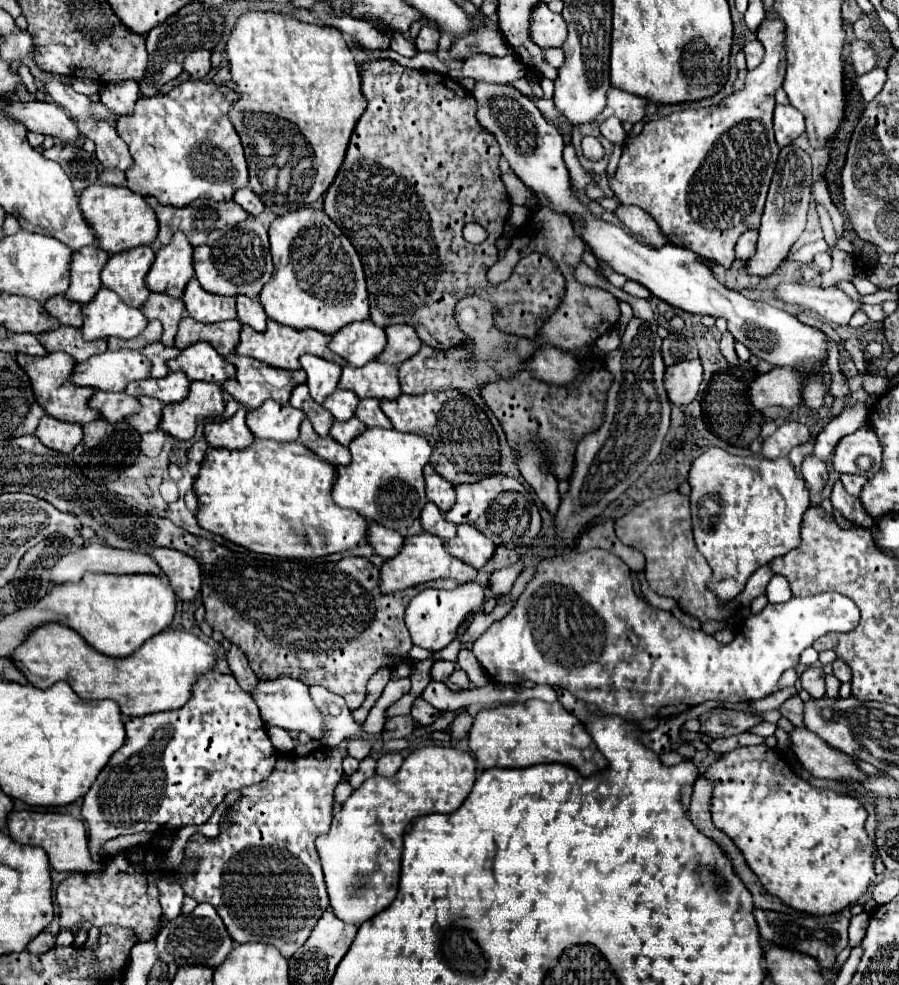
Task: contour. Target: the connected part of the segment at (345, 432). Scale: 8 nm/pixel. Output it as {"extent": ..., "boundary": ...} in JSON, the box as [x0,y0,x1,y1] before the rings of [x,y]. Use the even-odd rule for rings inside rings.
{"extent":[330,417,366,445],"boundary":[[[352,417],[348,421],[334,421],[334,425],[330,429],[330,435],[342,445],[350,445],[350,441],[356,435],[360,435],[364,429],[366,429],[366,425],[358,417]]]}

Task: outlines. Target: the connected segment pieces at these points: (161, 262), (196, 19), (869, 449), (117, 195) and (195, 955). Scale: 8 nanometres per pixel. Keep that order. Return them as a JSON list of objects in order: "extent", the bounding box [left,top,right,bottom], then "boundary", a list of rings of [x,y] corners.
[{"extent":[146,233,194,297],"boundary":[[[174,233],[168,245],[162,245],[156,253],[156,261],[152,263],[146,285],[150,291],[164,291],[172,297],[182,297],[186,283],[194,277],[194,259],[192,259],[192,245],[184,233]]]},{"extent":[140,1,222,97],"boundary":[[[190,1],[184,5],[180,11],[176,11],[172,17],[168,17],[164,23],[156,25],[148,37],[146,37],[146,47],[148,47],[148,73],[144,75],[140,83],[140,95],[142,97],[152,97],[160,89],[160,85],[168,83],[170,79],[178,77],[182,73],[182,61],[184,57],[194,51],[194,49],[212,49],[218,43],[218,37],[222,33],[222,17],[218,9],[212,9],[212,15],[200,5]]]},{"extent":[832,423,882,477],"boundary":[[[866,423],[852,435],[840,439],[834,451],[832,465],[838,473],[854,473],[872,477],[882,467],[882,443],[872,431],[872,425]]]},{"extent":[80,183,158,255],"boundary":[[[92,183],[92,187],[86,187],[80,195],[80,209],[84,211],[84,217],[88,217],[86,221],[92,225],[98,237],[98,247],[108,251],[110,255],[140,245],[152,245],[158,237],[158,219],[152,207],[144,201],[142,195],[128,191],[128,187]]]},{"extent":[158,903,234,967],"boundary":[[[200,903],[192,913],[180,915],[180,919],[174,919],[172,923],[164,925],[158,933],[158,963],[170,965],[176,963],[178,967],[186,965],[204,965],[204,967],[220,967],[230,951],[234,949],[234,939],[228,935],[222,919],[218,917],[216,909],[210,903]]]}]

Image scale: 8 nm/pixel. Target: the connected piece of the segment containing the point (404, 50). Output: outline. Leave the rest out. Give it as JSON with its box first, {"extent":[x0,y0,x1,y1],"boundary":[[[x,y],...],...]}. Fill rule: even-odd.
{"extent":[390,33,416,57],"boundary":[[[394,33],[394,39],[390,43],[390,49],[396,51],[396,53],[400,53],[400,55],[404,55],[404,57],[414,57],[416,55],[414,47],[402,37],[402,33]]]}

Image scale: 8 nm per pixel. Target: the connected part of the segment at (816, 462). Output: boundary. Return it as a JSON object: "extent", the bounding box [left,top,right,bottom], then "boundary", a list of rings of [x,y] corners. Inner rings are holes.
{"extent":[802,457,828,495],"boundary":[[[806,457],[802,463],[802,477],[806,481],[806,487],[812,495],[822,495],[826,483],[828,483],[828,469],[826,463],[816,457]]]}

